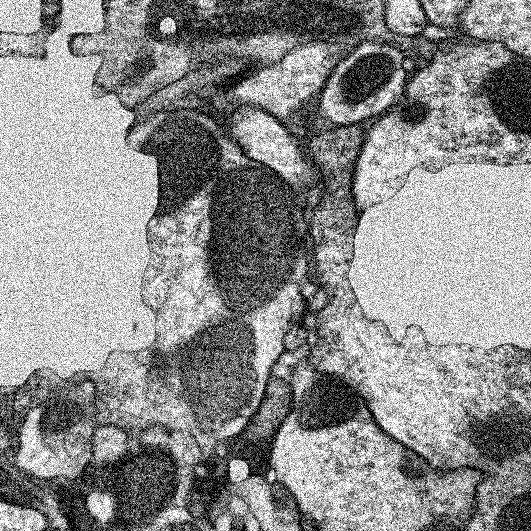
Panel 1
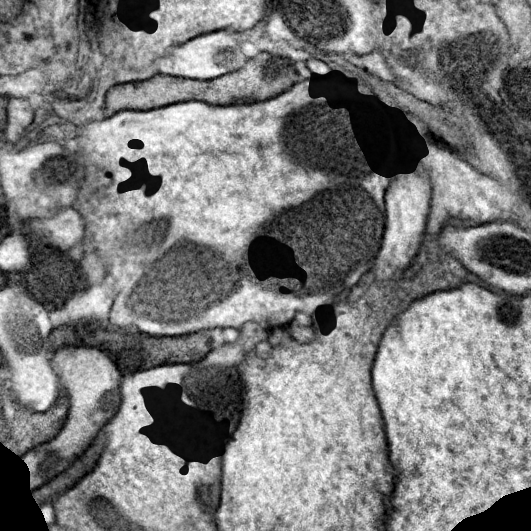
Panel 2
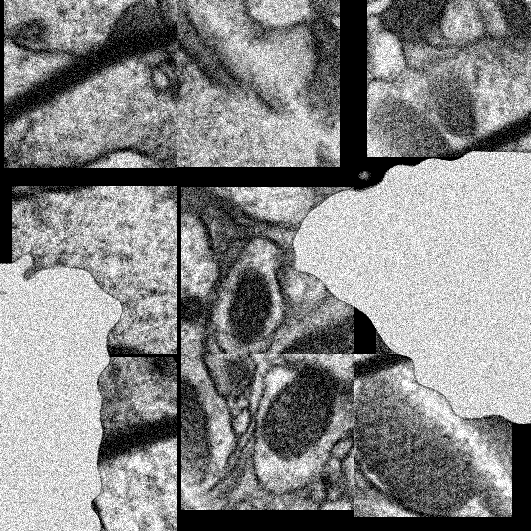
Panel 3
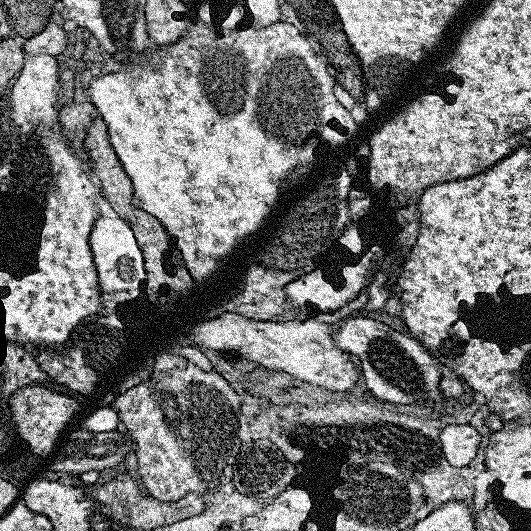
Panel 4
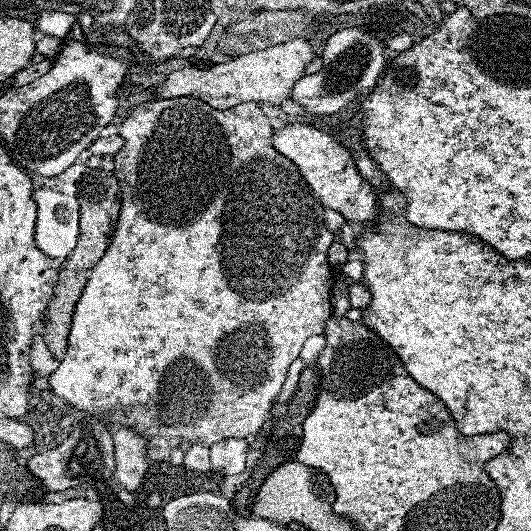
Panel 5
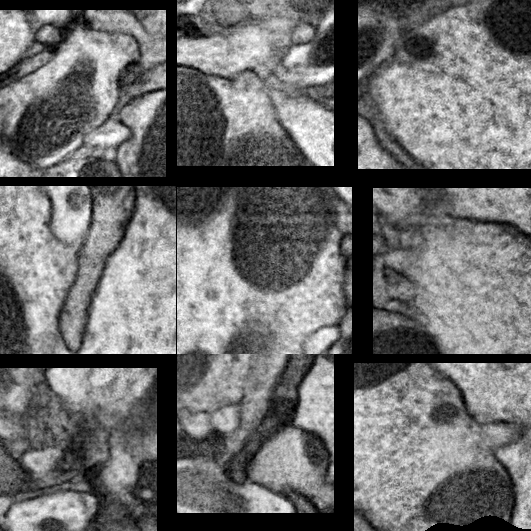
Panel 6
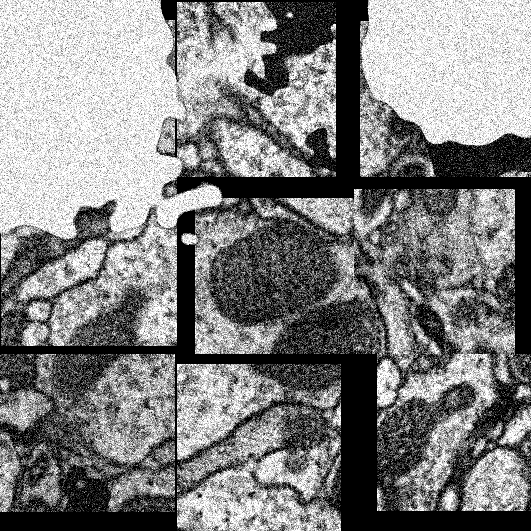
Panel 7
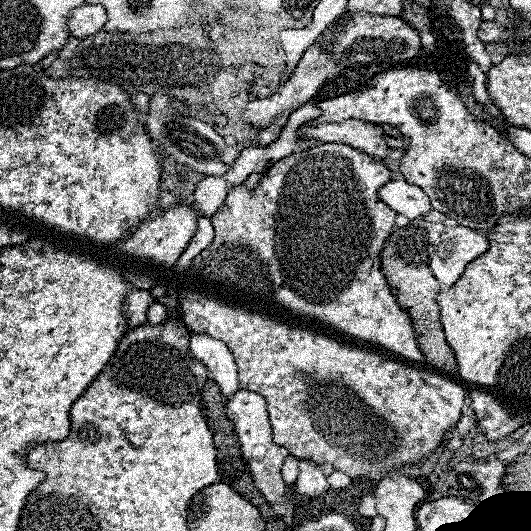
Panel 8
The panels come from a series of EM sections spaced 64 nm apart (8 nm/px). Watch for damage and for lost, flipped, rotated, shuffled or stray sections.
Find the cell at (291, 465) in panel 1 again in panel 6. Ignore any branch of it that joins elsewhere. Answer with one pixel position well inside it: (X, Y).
(419, 468)

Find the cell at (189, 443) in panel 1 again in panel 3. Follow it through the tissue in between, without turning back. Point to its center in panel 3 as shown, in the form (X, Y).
(385, 55)

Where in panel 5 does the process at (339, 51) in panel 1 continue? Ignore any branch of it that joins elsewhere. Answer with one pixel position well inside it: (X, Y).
(267, 77)

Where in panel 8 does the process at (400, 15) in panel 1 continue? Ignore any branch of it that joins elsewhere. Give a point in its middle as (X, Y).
(85, 20)

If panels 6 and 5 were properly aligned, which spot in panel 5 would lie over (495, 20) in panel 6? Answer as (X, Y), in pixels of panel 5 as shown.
(475, 47)

